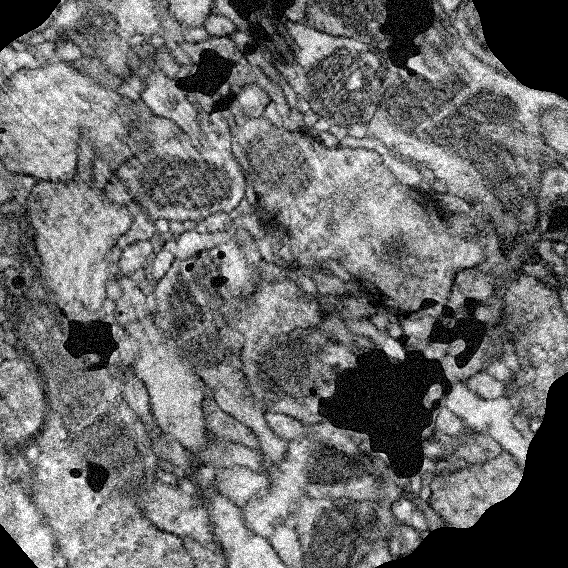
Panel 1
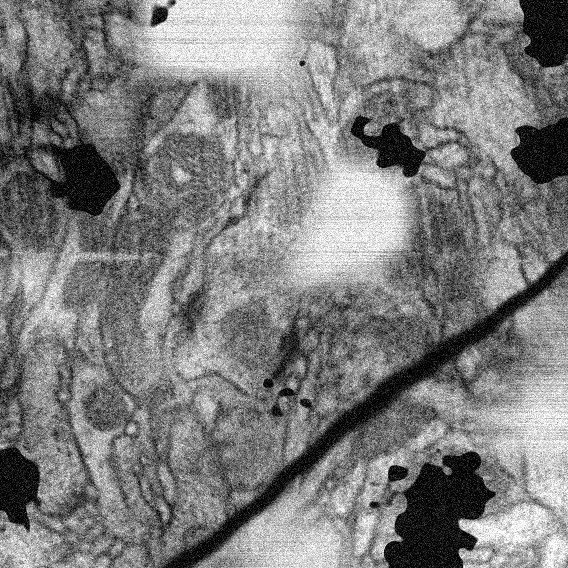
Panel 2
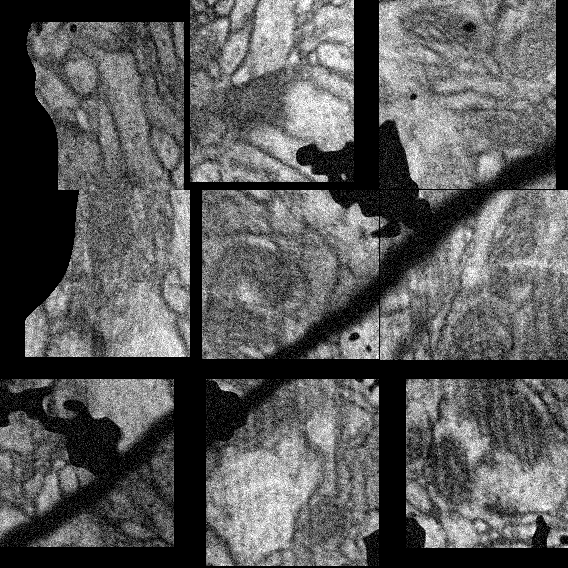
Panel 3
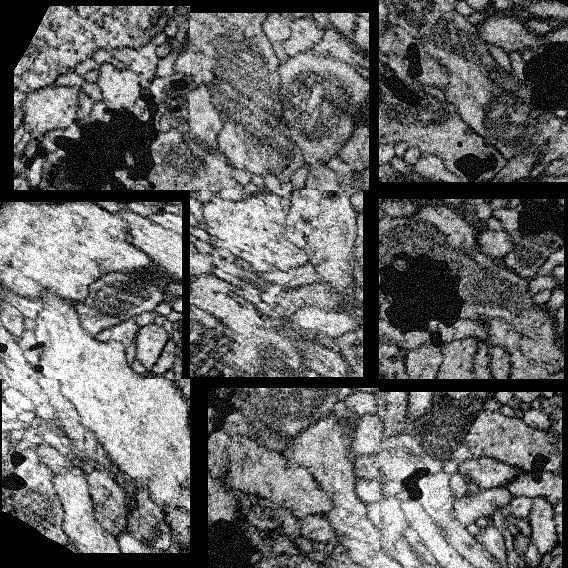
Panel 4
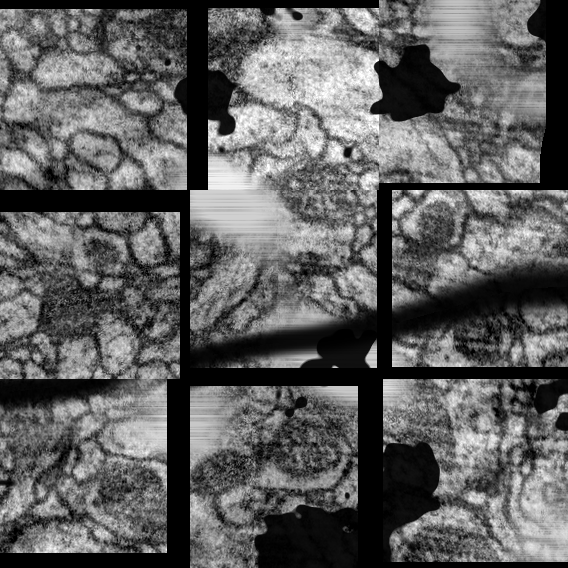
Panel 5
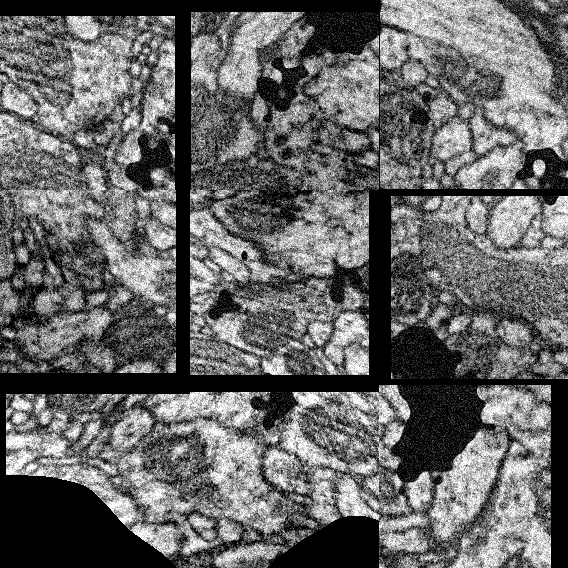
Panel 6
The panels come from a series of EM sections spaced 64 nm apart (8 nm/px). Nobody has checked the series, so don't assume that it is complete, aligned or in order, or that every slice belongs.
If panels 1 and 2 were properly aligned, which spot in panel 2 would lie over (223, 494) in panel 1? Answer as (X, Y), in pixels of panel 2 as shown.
(518, 377)

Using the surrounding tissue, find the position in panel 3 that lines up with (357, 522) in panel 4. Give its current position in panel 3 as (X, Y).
(154, 168)

